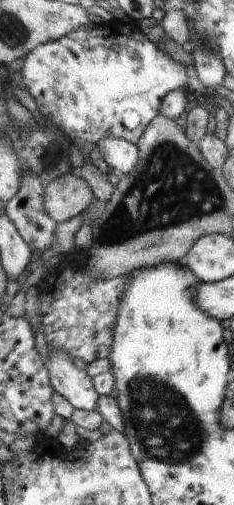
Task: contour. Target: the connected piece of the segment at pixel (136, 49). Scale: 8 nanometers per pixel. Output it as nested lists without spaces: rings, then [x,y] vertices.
[[[128,21],[128,22],[104,22],[101,25],[91,25],[90,27],[84,27],[72,34],[67,34],[61,40],[56,40],[53,42],[48,42],[47,44],[41,44],[39,48],[35,48],[31,54],[25,59],[26,63],[22,68],[23,86],[29,86],[30,94],[36,99],[36,104],[40,112],[49,120],[53,120],[57,126],[61,126],[62,130],[67,132],[72,140],[83,140],[87,142],[94,142],[97,145],[103,140],[108,138],[118,138],[123,140],[128,140],[135,144],[141,142],[144,132],[148,130],[149,126],[153,120],[160,115],[161,106],[163,106],[166,96],[169,96],[169,93],[182,89],[183,84],[185,84],[185,65],[182,65],[180,61],[175,62],[173,57],[170,54],[167,56],[167,53],[155,42],[149,40],[147,34],[144,34],[144,30],[141,29],[137,23]]]

